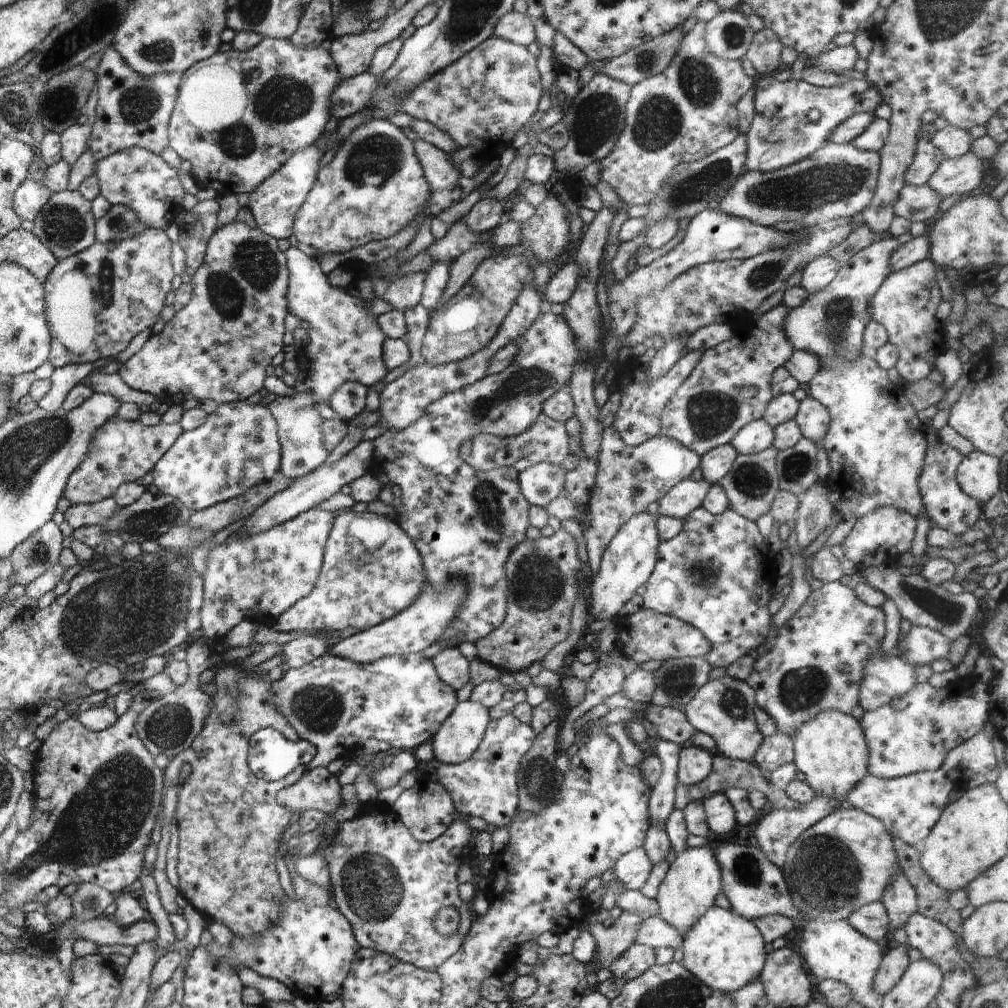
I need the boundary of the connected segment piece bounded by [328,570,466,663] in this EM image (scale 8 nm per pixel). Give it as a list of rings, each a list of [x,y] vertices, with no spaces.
[[[424,570],[424,576],[426,577],[424,590],[406,610],[394,614],[392,618],[388,618],[370,629],[362,630],[340,640],[328,651],[332,652],[334,656],[340,656],[340,658],[368,663],[384,656],[392,657],[394,654],[422,653],[426,648],[438,642],[442,638],[442,632],[446,630],[446,626],[450,626],[450,622],[454,622],[454,616],[458,614],[458,606],[462,606],[462,602],[466,602],[464,600],[466,586],[458,580],[458,582],[450,582],[452,586],[448,586],[448,590],[438,592],[430,584],[426,570]]]

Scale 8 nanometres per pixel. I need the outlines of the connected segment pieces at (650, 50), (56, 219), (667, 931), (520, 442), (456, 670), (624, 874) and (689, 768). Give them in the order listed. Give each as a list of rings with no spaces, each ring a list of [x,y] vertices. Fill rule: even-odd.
[[[682,25],[676,26],[670,32],[647,39],[627,54],[612,58],[602,72],[632,88],[668,68],[680,50],[683,36]]]
[[[65,189],[52,193],[49,203],[34,220],[34,228],[31,232],[53,252],[58,261],[82,253],[97,241],[96,216],[93,215],[92,202],[86,200],[79,191]]]
[[[657,915],[650,919],[644,919],[642,926],[638,926],[636,943],[648,946],[654,950],[658,948],[676,949],[682,943],[680,932]]]
[[[541,413],[533,426],[528,430],[518,434],[516,437],[498,437],[490,434],[476,434],[475,438],[462,442],[462,454],[466,462],[476,470],[490,471],[494,468],[514,468],[518,473],[530,468],[540,462],[550,462],[555,466],[561,467],[566,456],[569,455],[570,438],[568,423],[554,422]]]
[[[447,647],[432,659],[438,678],[454,691],[458,691],[469,682],[469,661],[458,647]]]
[[[643,847],[624,854],[613,867],[617,880],[623,889],[640,891],[650,877],[652,862]]]
[[[693,744],[680,750],[677,780],[682,785],[693,786],[701,782],[712,770],[713,751],[706,751]]]

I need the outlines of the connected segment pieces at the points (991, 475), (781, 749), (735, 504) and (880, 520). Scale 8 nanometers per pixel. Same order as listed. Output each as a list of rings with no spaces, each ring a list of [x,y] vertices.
[[[973,451],[958,466],[957,482],[964,494],[981,505],[988,503],[999,493],[999,459]]]
[[[777,731],[772,736],[764,737],[762,744],[756,750],[754,762],[767,774],[776,770],[778,766],[794,763],[793,742],[790,734]]]
[[[773,447],[752,455],[738,454],[730,472],[719,485],[722,486],[728,498],[730,509],[750,521],[760,519],[760,516],[770,511],[772,502],[779,492],[779,477],[776,471],[776,456],[778,450]]]
[[[880,506],[856,520],[854,528],[841,543],[844,546],[844,558],[854,562],[858,570],[876,566],[895,567],[900,556],[911,550],[916,526],[917,519],[904,510],[894,506]]]

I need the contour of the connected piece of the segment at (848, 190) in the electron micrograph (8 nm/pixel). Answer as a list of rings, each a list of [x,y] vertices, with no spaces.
[[[824,142],[809,158],[790,164],[786,168],[772,170],[772,172],[743,173],[732,190],[719,200],[720,206],[717,210],[764,227],[773,227],[779,222],[794,222],[797,226],[814,226],[816,222],[824,222],[828,218],[851,218],[862,213],[862,210],[872,201],[880,168],[879,152],[858,150],[851,143]]]

